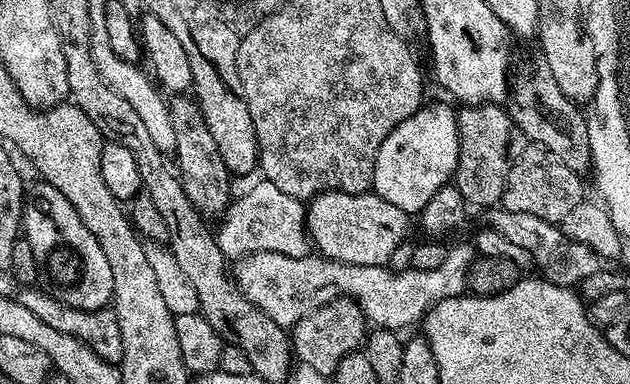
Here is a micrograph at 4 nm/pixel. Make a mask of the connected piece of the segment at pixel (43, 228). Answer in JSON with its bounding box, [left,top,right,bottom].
[22,181,114,310]

